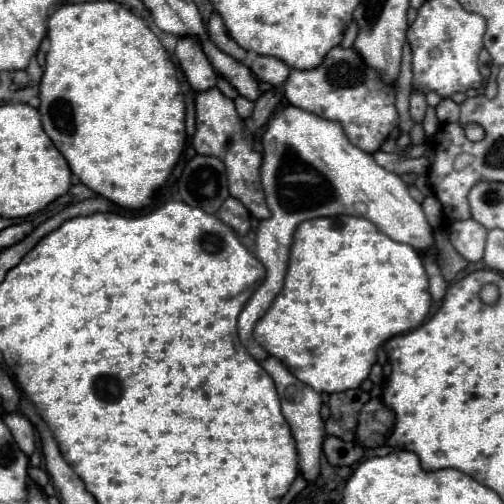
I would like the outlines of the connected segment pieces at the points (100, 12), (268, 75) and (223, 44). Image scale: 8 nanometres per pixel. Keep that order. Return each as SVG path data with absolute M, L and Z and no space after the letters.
M115 1L65 3L49 17L47 27L51 47L39 93L45 133L63 157L67 153L69 169L91 191L125 209L147 207L171 175L187 137L175 63L147 23Z
M257 57L249 69L257 79L271 85L283 85L291 73L291 67L275 57Z
M217 13L211 15L211 19L209 19L209 23L207 23L207 33L209 33L209 39L211 39L221 51L225 51L227 55L231 55L233 59L243 61L243 59L247 57L247 51L241 49L241 47L229 37L229 33L227 33L227 29L225 29L225 25L223 25L223 21L221 21L221 17L219 17Z

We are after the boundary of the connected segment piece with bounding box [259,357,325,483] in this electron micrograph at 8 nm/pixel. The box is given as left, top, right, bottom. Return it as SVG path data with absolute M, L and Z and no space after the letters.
M267 357L263 361L259 361L259 365L271 375L271 379L275 381L279 399L281 399L281 409L283 415L287 419L287 423L291 425L291 435L297 443L297 465L299 465L299 473L303 475L303 479L307 483L315 483L315 479L319 477L319 459L321 459L321 445L325 439L325 425L323 419L319 415L321 411L321 395L313 389L309 389L309 385L301 383L277 357Z

